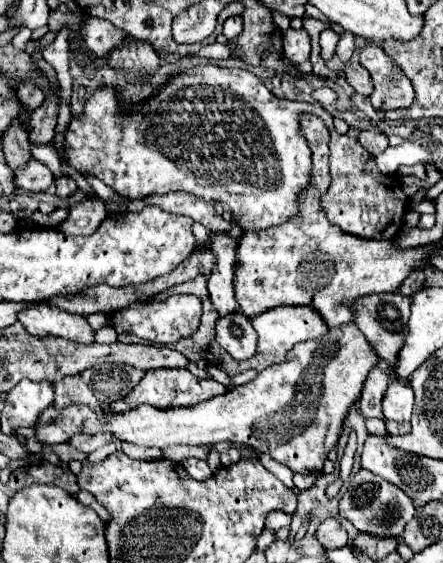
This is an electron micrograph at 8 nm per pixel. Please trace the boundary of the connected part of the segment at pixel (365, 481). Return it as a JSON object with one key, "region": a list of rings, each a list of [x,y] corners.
{"region":[[[358,470],[340,500],[340,516],[350,520],[358,532],[372,534],[378,538],[400,538],[404,526],[414,516],[412,498],[406,496],[398,486],[386,482],[384,478],[372,474],[370,470]]]}

